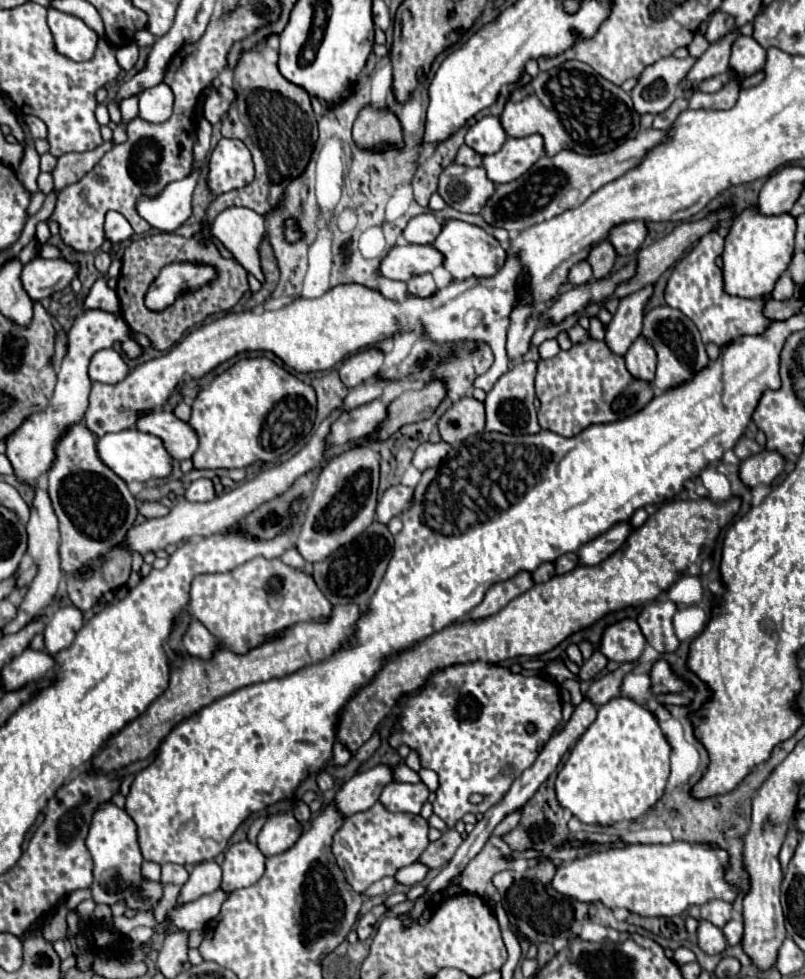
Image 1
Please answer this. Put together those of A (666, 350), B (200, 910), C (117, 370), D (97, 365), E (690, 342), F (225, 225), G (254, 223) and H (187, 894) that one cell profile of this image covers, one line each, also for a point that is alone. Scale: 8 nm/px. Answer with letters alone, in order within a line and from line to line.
A E
B
C D
F G
H

